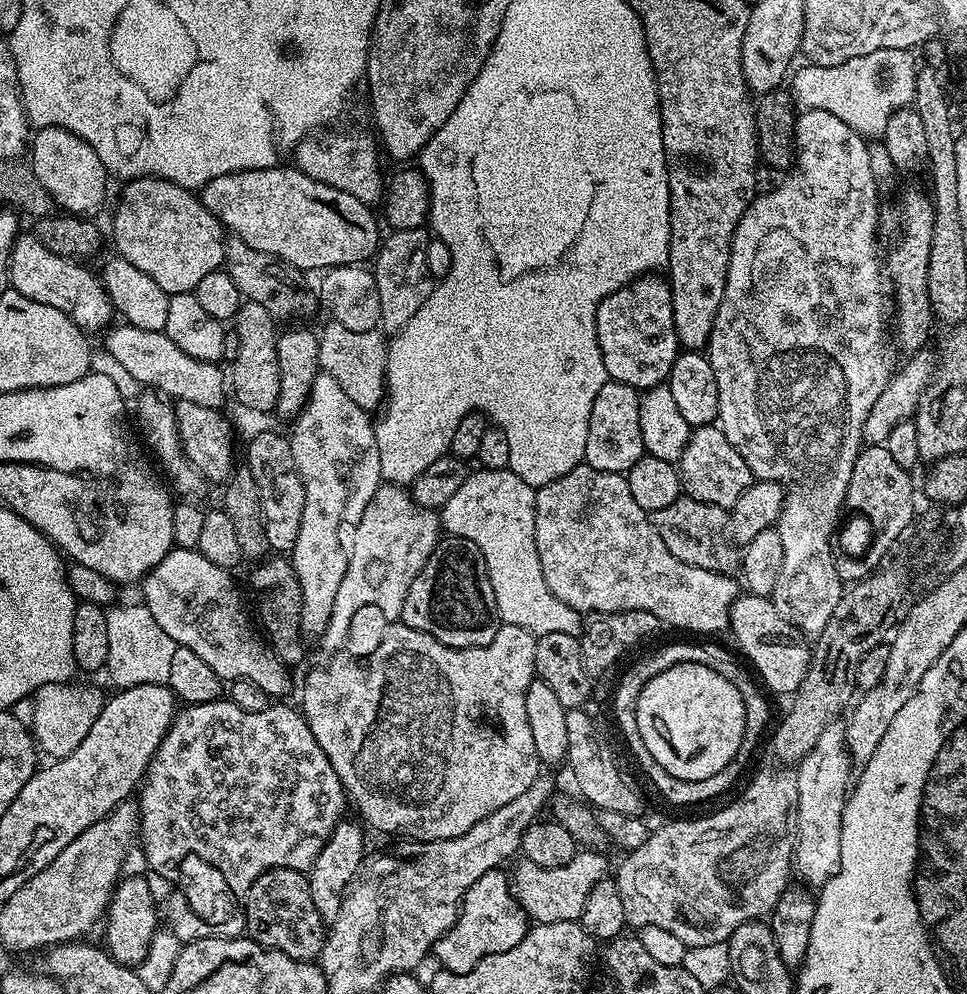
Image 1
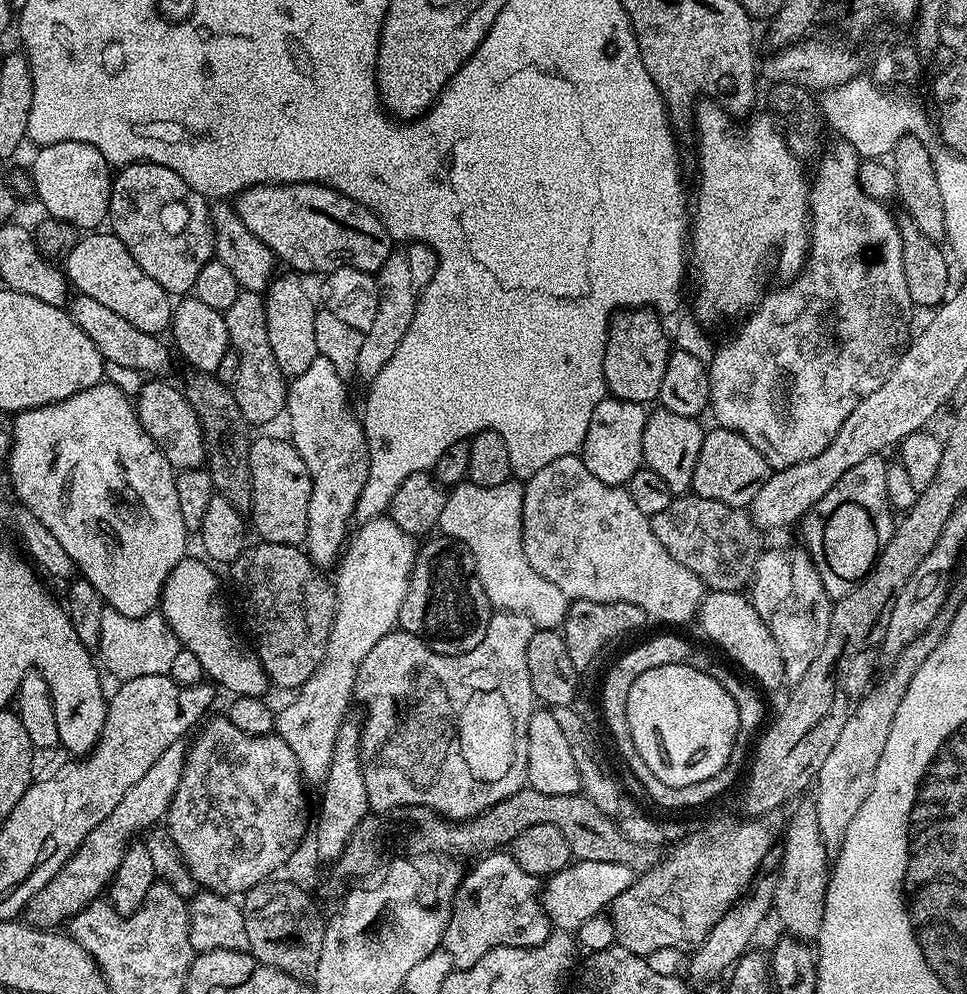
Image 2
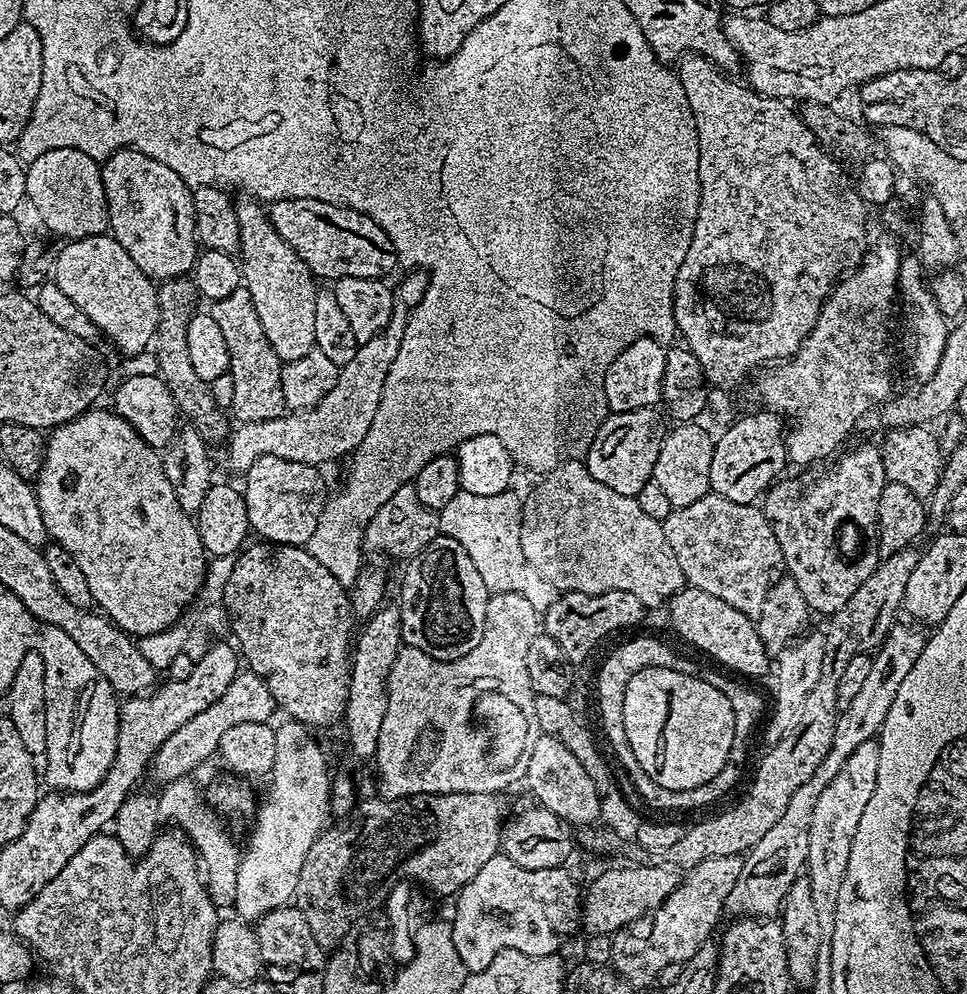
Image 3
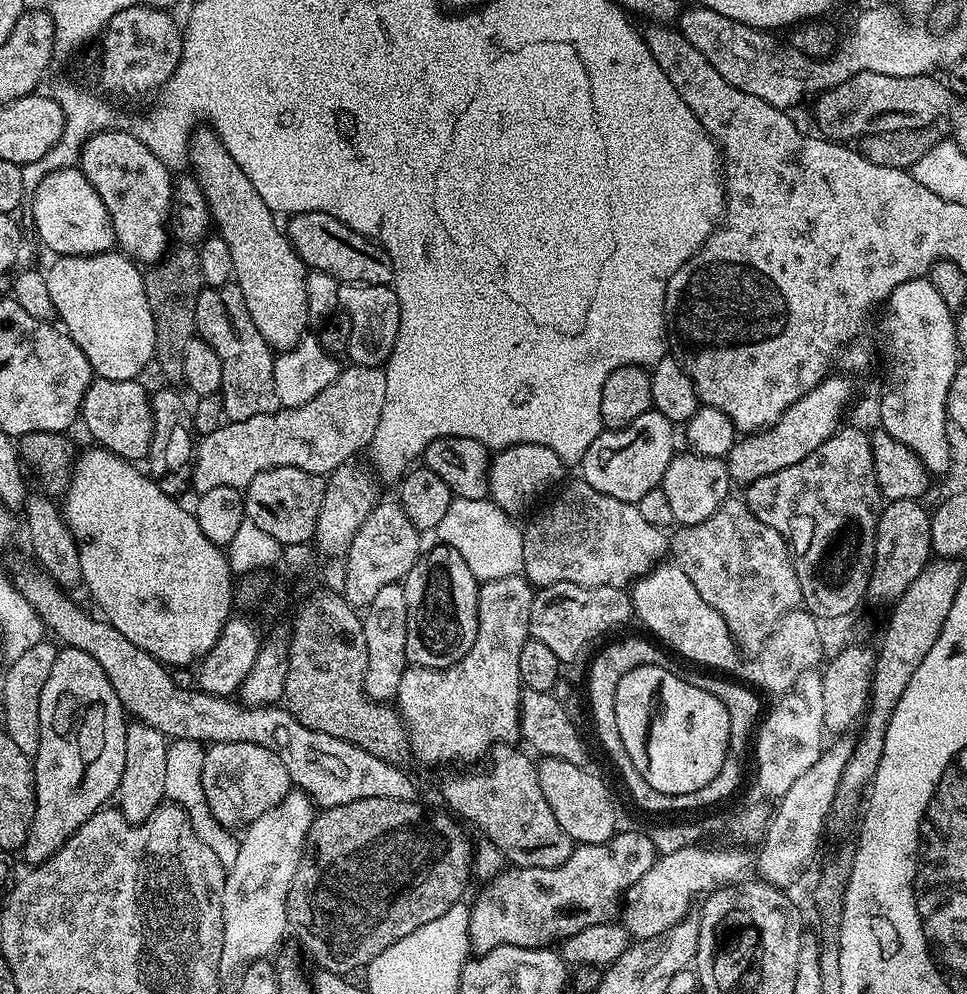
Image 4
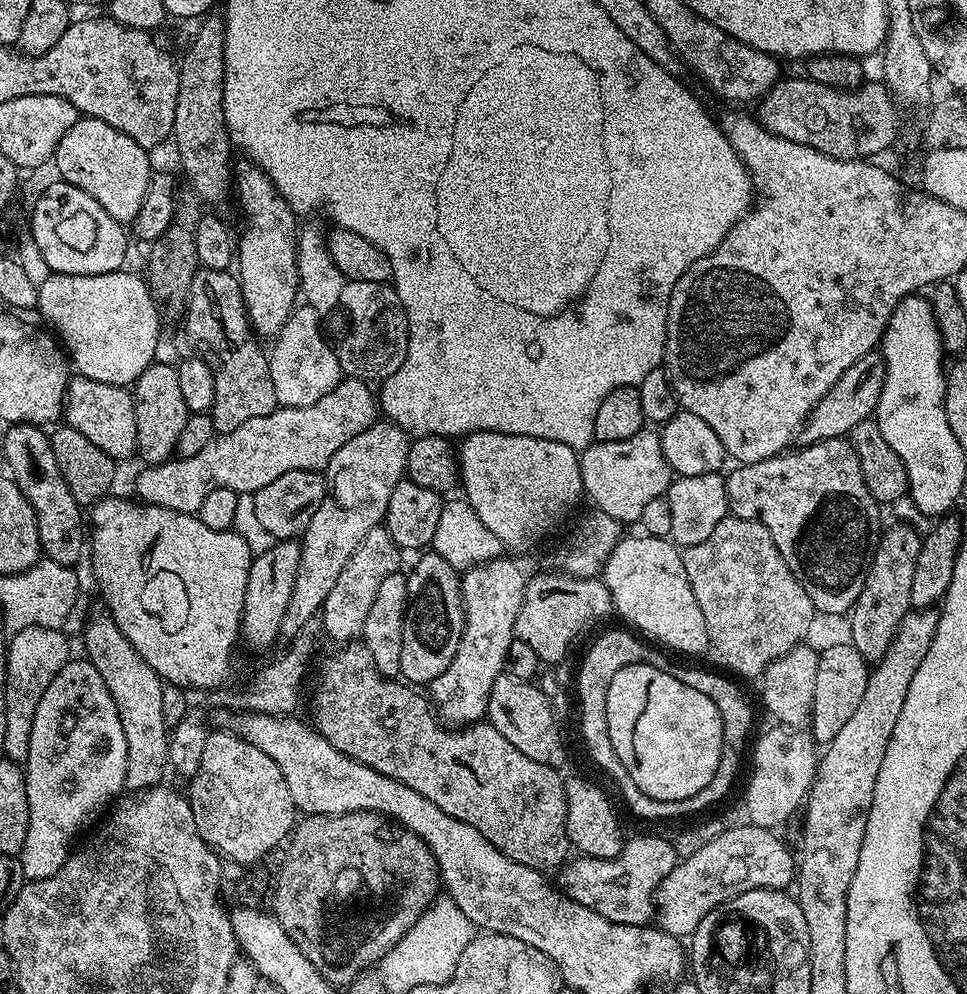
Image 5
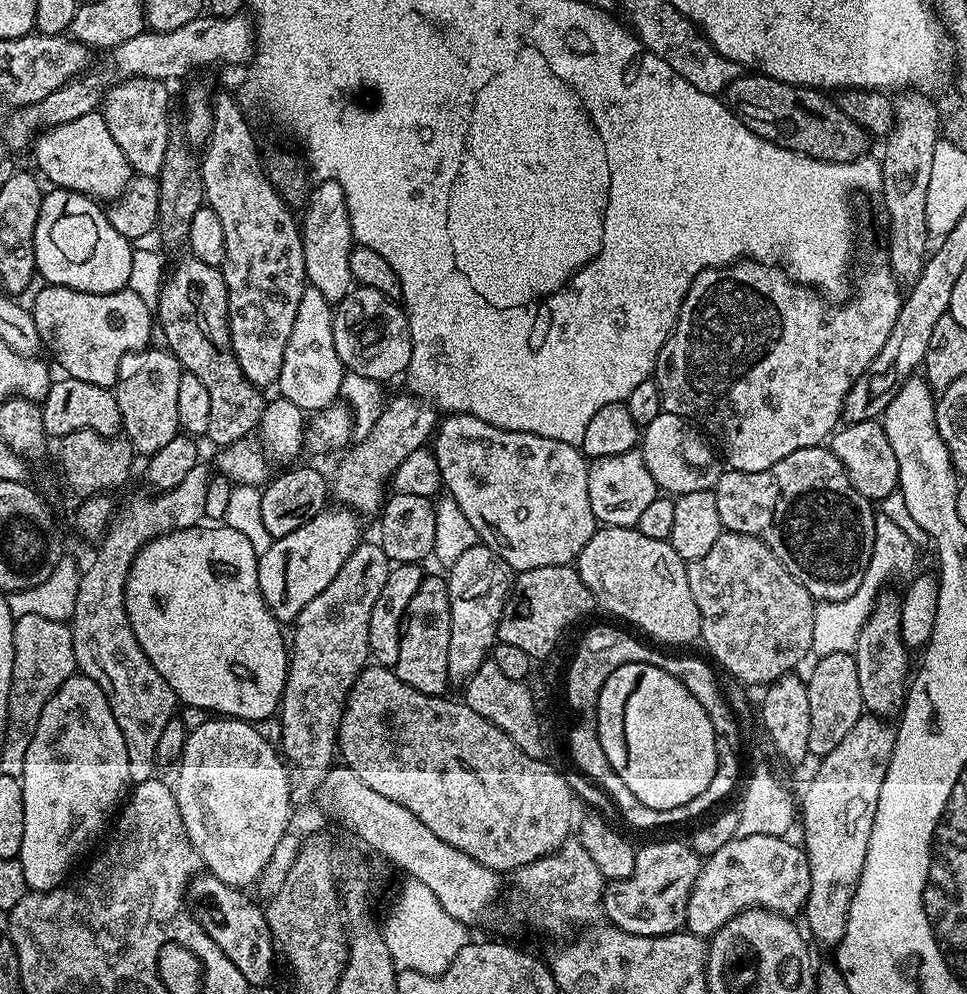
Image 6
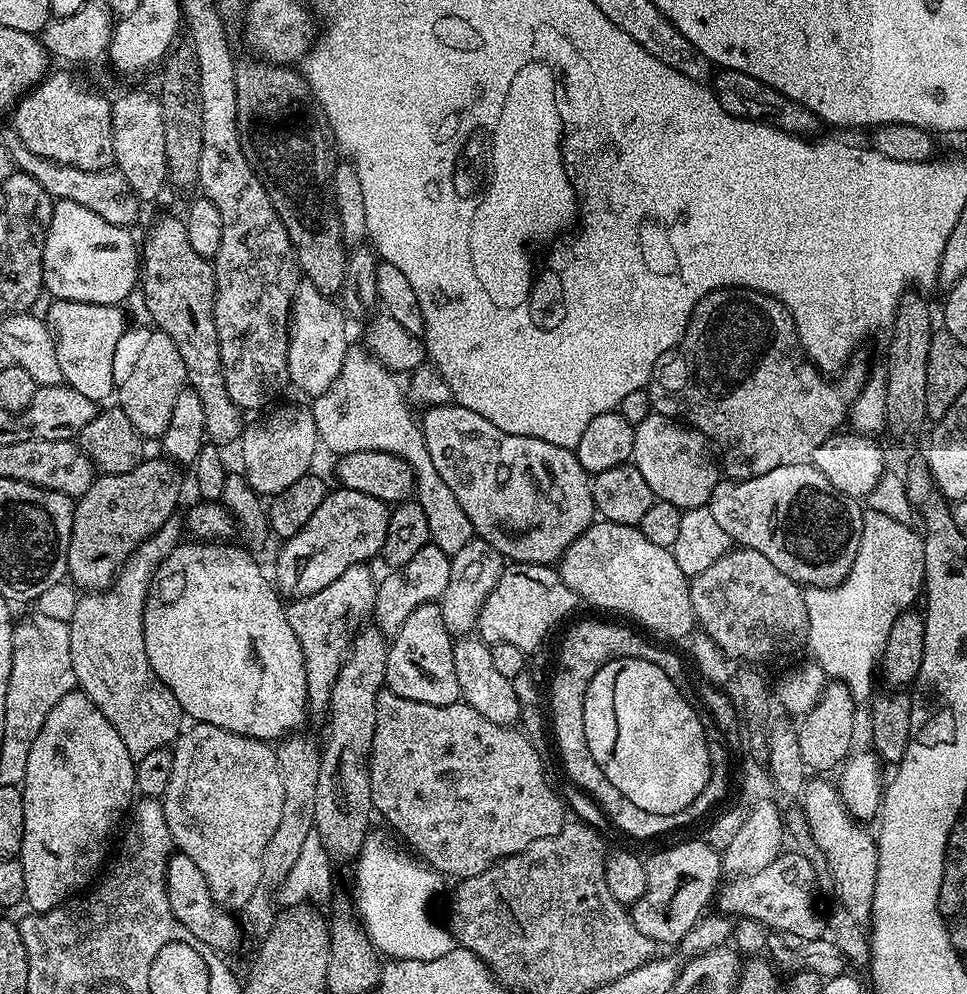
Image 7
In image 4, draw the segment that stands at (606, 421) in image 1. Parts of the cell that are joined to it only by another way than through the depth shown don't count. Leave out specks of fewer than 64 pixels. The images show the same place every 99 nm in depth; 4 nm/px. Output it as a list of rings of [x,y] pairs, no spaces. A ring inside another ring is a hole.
[[[655,410],[634,418],[625,428],[601,431],[584,455],[583,483],[594,486],[602,494],[610,494],[610,498],[618,498],[618,502],[636,504],[649,490],[663,485],[666,466],[670,466],[677,451],[676,436],[672,432],[675,432],[672,423]]]

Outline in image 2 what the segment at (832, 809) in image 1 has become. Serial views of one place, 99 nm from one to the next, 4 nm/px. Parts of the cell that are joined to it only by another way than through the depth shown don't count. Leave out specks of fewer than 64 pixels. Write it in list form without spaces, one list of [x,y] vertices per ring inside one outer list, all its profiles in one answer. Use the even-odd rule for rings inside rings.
[[[815,803],[799,804],[795,805],[796,813],[789,824],[787,821],[782,834],[784,857],[780,860],[780,877],[776,880],[776,893],[770,896],[770,900],[774,905],[774,916],[776,912],[777,918],[784,923],[784,928],[788,931],[785,933],[791,934],[795,939],[812,942],[822,926],[830,875],[830,853],[826,850],[822,834],[818,830]]]

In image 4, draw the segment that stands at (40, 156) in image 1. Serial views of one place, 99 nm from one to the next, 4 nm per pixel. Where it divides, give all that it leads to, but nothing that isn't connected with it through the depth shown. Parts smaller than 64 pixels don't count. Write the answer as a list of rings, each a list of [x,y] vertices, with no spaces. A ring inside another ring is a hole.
[[[79,167],[55,168],[38,182],[38,190],[30,197],[32,220],[40,240],[56,256],[93,256],[113,251],[116,244],[110,214],[94,186]]]

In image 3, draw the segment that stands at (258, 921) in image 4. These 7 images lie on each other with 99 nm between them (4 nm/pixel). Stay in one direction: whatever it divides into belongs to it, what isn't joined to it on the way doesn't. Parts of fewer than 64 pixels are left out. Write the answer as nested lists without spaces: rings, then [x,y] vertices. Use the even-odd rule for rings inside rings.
[[[291,718],[283,722],[284,725],[276,728],[274,766],[270,773],[272,785],[268,788],[268,797],[262,800],[255,813],[256,825],[252,828],[248,849],[243,849],[237,870],[237,898],[234,912],[245,922],[255,922],[270,910],[285,907],[295,897],[298,874],[302,874],[302,862],[306,862],[310,846],[314,846],[317,836],[329,823],[333,777],[328,776],[328,760],[324,757],[319,742],[314,737],[308,736],[309,729],[305,725]]]

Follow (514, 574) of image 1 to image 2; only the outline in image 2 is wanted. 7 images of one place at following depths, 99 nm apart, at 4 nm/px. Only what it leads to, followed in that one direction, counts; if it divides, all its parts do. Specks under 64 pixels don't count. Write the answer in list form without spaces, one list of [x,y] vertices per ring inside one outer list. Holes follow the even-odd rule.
[[[461,482],[457,485],[455,485],[455,487],[453,487],[451,489],[451,491],[449,491],[446,495],[446,506],[442,506],[442,514],[440,515],[440,523],[438,525],[438,528],[439,528],[439,531],[441,533],[443,533],[443,535],[450,536],[454,540],[459,540],[460,543],[465,544],[467,546],[467,548],[470,550],[470,554],[472,555],[472,557],[474,558],[474,562],[476,563],[476,573],[478,574],[478,578],[482,582],[482,590],[486,590],[486,598],[488,599],[489,604],[492,605],[493,609],[496,609],[496,610],[502,611],[502,612],[513,612],[514,614],[522,614],[523,616],[529,616],[529,618],[532,620],[533,625],[535,625],[536,628],[559,629],[561,627],[561,625],[563,625],[564,619],[566,618],[566,614],[568,613],[568,605],[569,605],[570,601],[567,596],[564,596],[562,594],[562,590],[558,590],[558,586],[554,586],[554,582],[546,582],[546,578],[542,578],[542,574],[538,574],[537,572],[535,572],[534,569],[531,568],[531,566],[529,566],[527,564],[523,555],[521,555],[521,553],[519,551],[516,551],[516,549],[520,548],[520,535],[522,534],[522,502],[524,501],[524,489],[523,489],[523,487],[521,487],[521,485],[519,483],[517,485],[514,483],[515,482],[507,482],[502,485],[498,485],[498,486],[490,486],[489,488],[487,488],[486,486],[480,486],[480,485],[473,484],[471,482]],[[500,540],[508,540],[509,546],[514,548],[514,550],[516,551],[516,552],[510,553],[509,556],[502,557],[501,560],[500,560],[500,548],[499,548]]]

